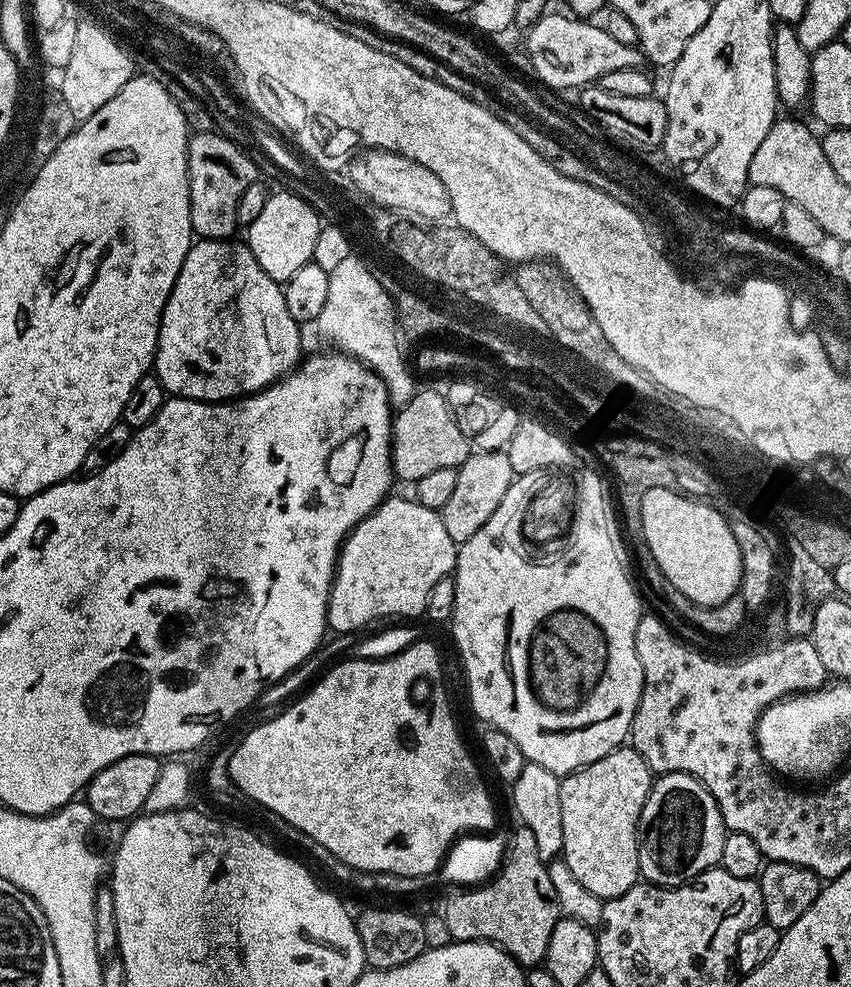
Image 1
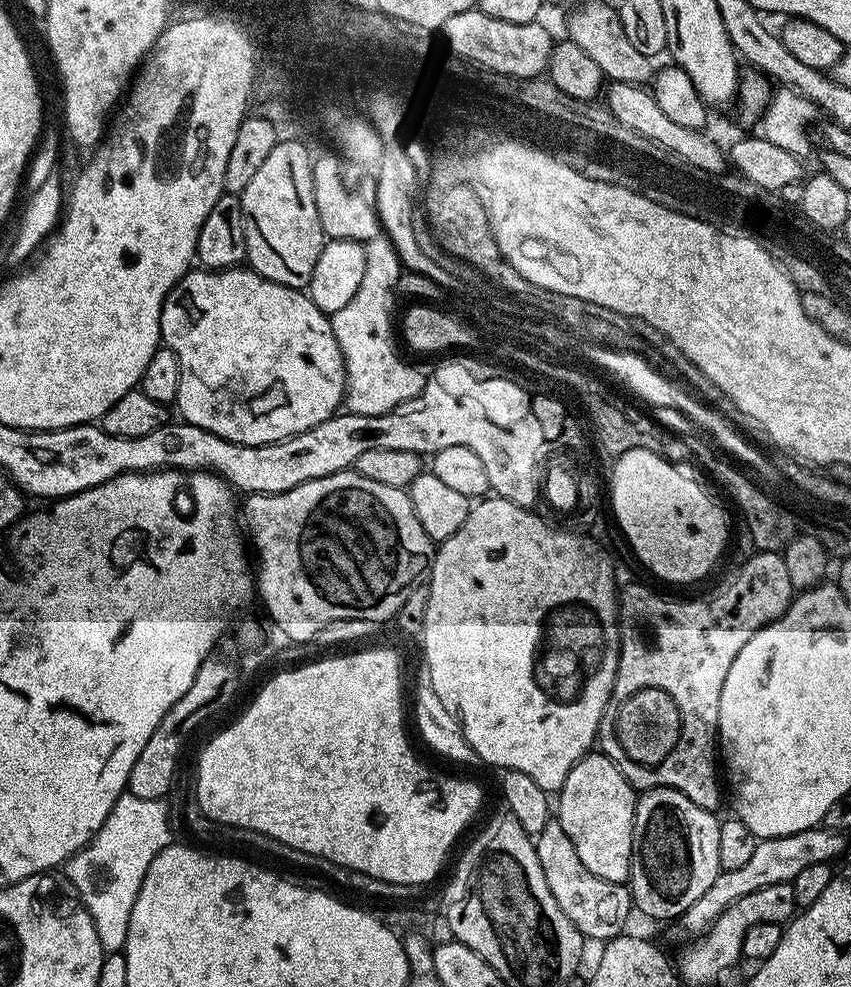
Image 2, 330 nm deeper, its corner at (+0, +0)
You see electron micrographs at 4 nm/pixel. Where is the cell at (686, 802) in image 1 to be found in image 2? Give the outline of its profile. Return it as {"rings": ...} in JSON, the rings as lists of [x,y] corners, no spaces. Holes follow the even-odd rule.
{"rings":[[[654,788],[637,799],[632,827],[632,902],[656,920],[675,921],[718,878],[718,830],[720,820],[702,806],[694,806],[686,794],[672,788]]]}

